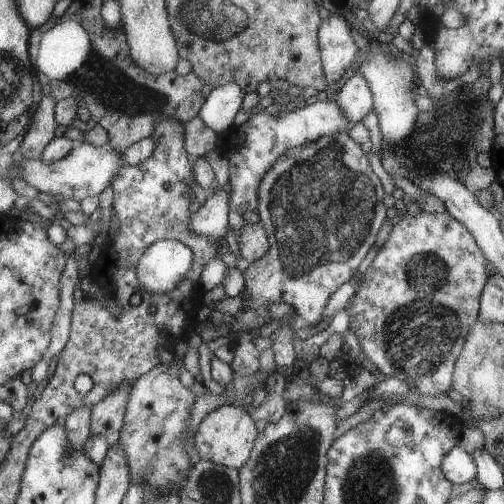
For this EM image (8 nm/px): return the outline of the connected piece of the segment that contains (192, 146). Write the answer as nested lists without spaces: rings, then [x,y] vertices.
[[[199,115],[185,124],[185,136],[186,150],[192,159],[206,157],[218,148],[219,134],[207,126]]]

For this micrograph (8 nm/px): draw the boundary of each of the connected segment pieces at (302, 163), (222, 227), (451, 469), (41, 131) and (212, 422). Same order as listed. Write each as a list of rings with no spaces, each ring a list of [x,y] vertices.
[[[341,130],[341,132],[323,136],[314,142],[307,142],[305,145],[299,146],[299,148],[291,148],[291,150],[287,150],[273,168],[267,172],[267,175],[259,188],[259,206],[257,214],[259,215],[263,226],[265,226],[268,231],[270,252],[267,252],[267,255],[263,259],[251,264],[249,269],[244,272],[244,282],[246,285],[244,290],[244,302],[247,308],[236,317],[235,324],[232,326],[233,332],[231,333],[235,336],[235,334],[239,332],[239,336],[235,336],[234,344],[231,345],[235,356],[233,362],[229,365],[232,368],[234,377],[243,378],[243,376],[255,374],[257,373],[257,370],[259,370],[259,356],[261,356],[262,352],[257,348],[255,338],[258,338],[257,332],[259,332],[259,328],[263,328],[263,326],[269,324],[269,322],[273,320],[273,314],[269,312],[269,303],[288,303],[298,311],[299,320],[302,324],[319,325],[321,320],[323,320],[323,314],[325,314],[325,308],[327,308],[329,300],[335,292],[339,291],[339,288],[343,287],[343,284],[351,281],[351,278],[355,276],[361,262],[363,262],[365,256],[372,250],[373,244],[377,242],[377,234],[379,234],[381,226],[387,221],[387,206],[383,204],[383,200],[385,200],[385,188],[383,188],[383,182],[381,182],[381,178],[373,172],[371,162],[366,160],[369,156],[366,156],[365,152],[363,152],[361,144],[357,144],[348,133],[347,130]]]
[[[231,185],[217,188],[211,198],[204,199],[197,212],[191,218],[191,232],[211,238],[229,240],[232,229],[229,226],[229,206],[231,200]]]
[[[460,445],[455,446],[443,458],[442,468],[446,478],[453,485],[465,484],[475,477],[478,478],[478,468],[474,457]]]
[[[50,95],[38,100],[34,120],[25,131],[25,139],[21,144],[24,159],[39,159],[47,146],[55,139],[55,132],[59,126],[56,118],[56,104]]]
[[[224,405],[201,422],[195,434],[195,446],[203,460],[240,470],[251,459],[260,432],[256,420],[251,418],[251,411],[239,406]]]

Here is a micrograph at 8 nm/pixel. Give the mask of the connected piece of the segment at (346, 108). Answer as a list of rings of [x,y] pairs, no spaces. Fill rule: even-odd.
[[[354,69],[337,93],[336,102],[351,124],[361,122],[375,105],[374,93],[367,76]]]

